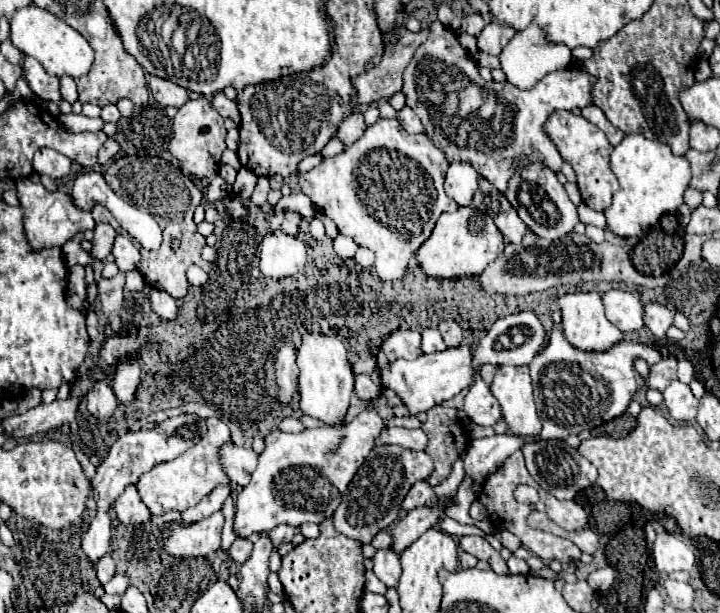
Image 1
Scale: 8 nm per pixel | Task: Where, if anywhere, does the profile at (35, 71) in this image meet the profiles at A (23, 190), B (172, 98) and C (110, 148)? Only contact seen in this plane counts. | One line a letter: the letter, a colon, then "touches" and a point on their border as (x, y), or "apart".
A: apart
B: apart
C: apart

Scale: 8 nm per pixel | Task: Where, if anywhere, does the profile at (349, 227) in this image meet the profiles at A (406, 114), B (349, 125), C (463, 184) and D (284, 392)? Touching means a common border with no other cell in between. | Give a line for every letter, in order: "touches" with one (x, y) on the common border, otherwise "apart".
A: touches (405, 129)
B: touches (358, 138)
C: touches (444, 188)
D: apart

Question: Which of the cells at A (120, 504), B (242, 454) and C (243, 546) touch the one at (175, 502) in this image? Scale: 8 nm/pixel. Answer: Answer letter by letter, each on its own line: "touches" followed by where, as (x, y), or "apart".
A: touches (142, 500)
B: touches (220, 460)
C: apart

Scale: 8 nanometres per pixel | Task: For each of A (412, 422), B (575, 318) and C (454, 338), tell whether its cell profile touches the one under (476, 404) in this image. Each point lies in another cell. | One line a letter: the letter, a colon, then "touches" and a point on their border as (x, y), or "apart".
A: apart
B: apart
C: apart

